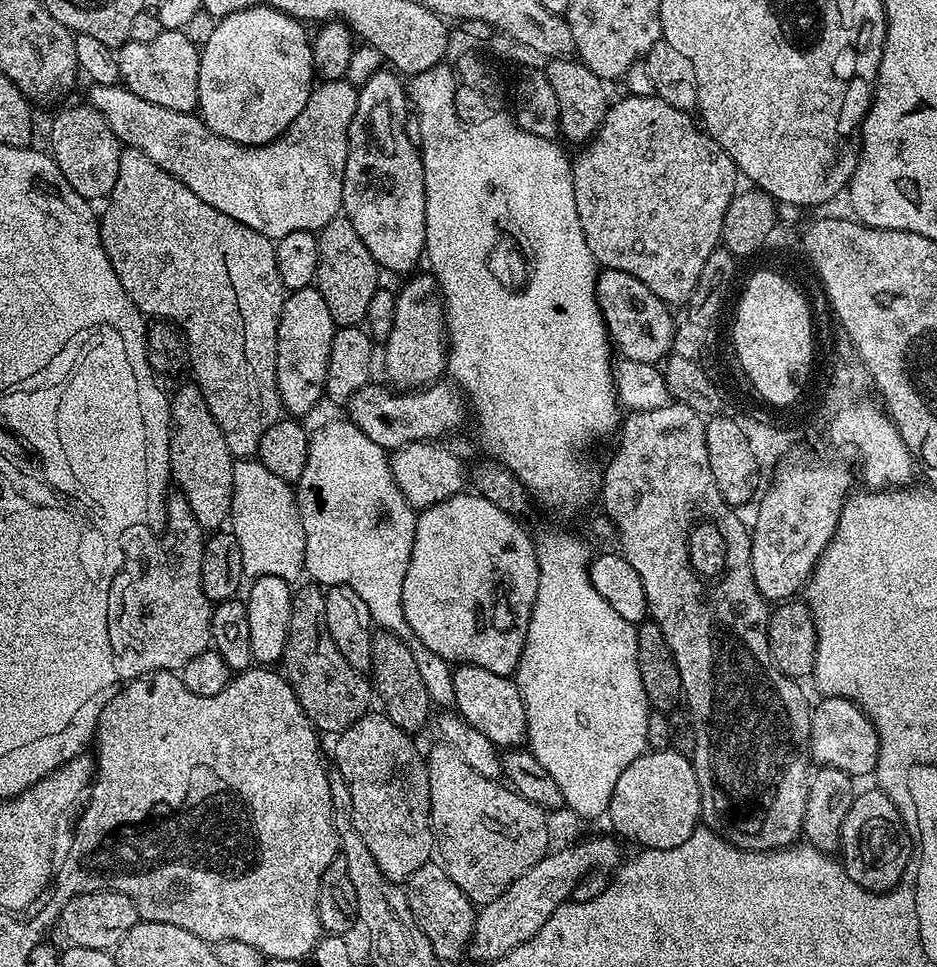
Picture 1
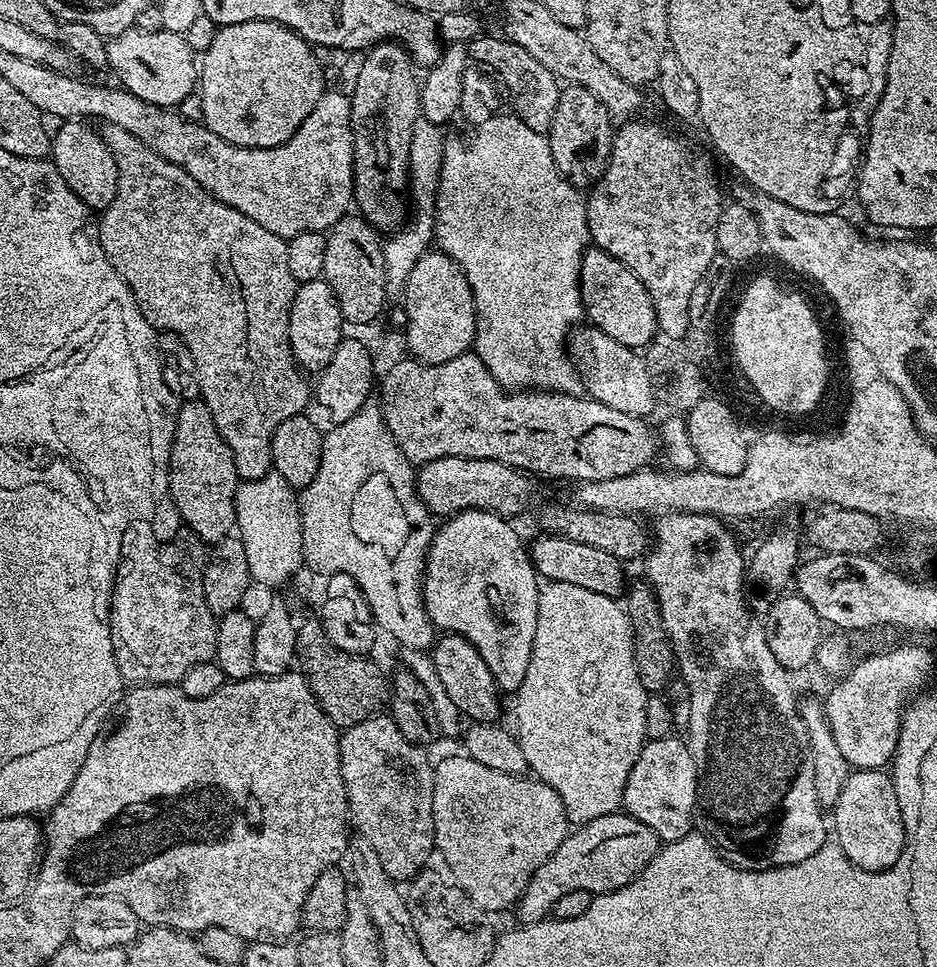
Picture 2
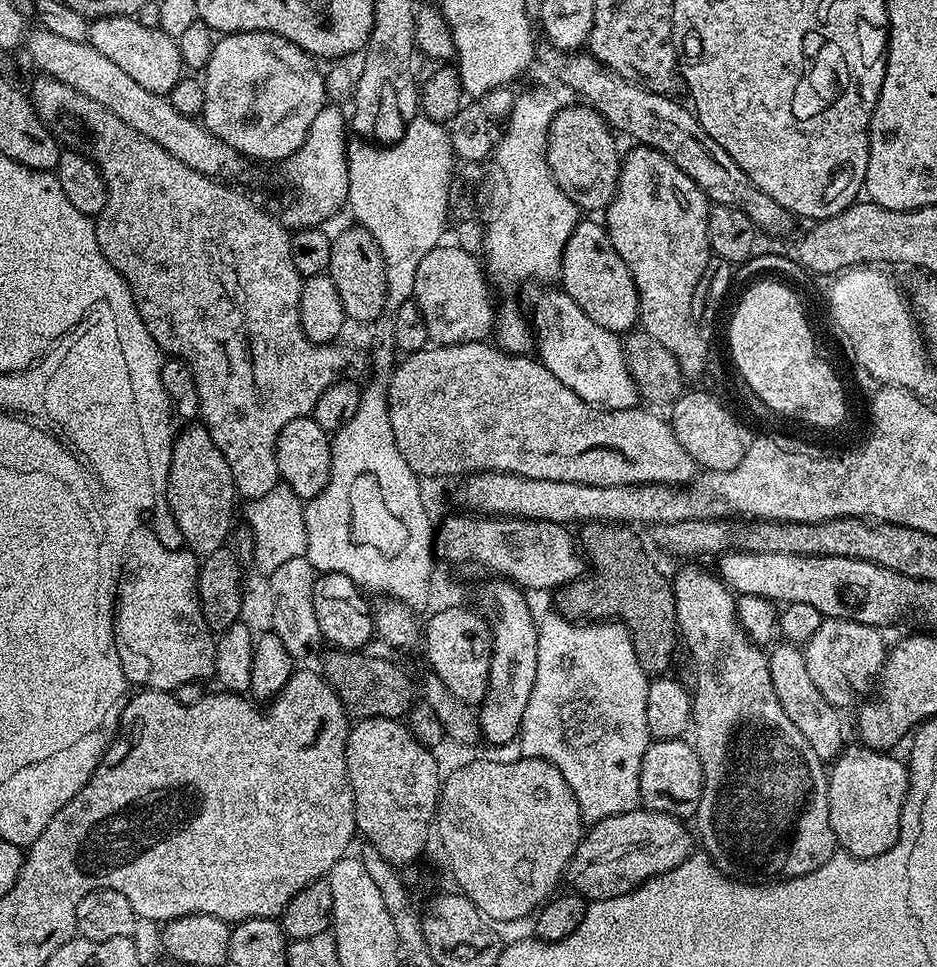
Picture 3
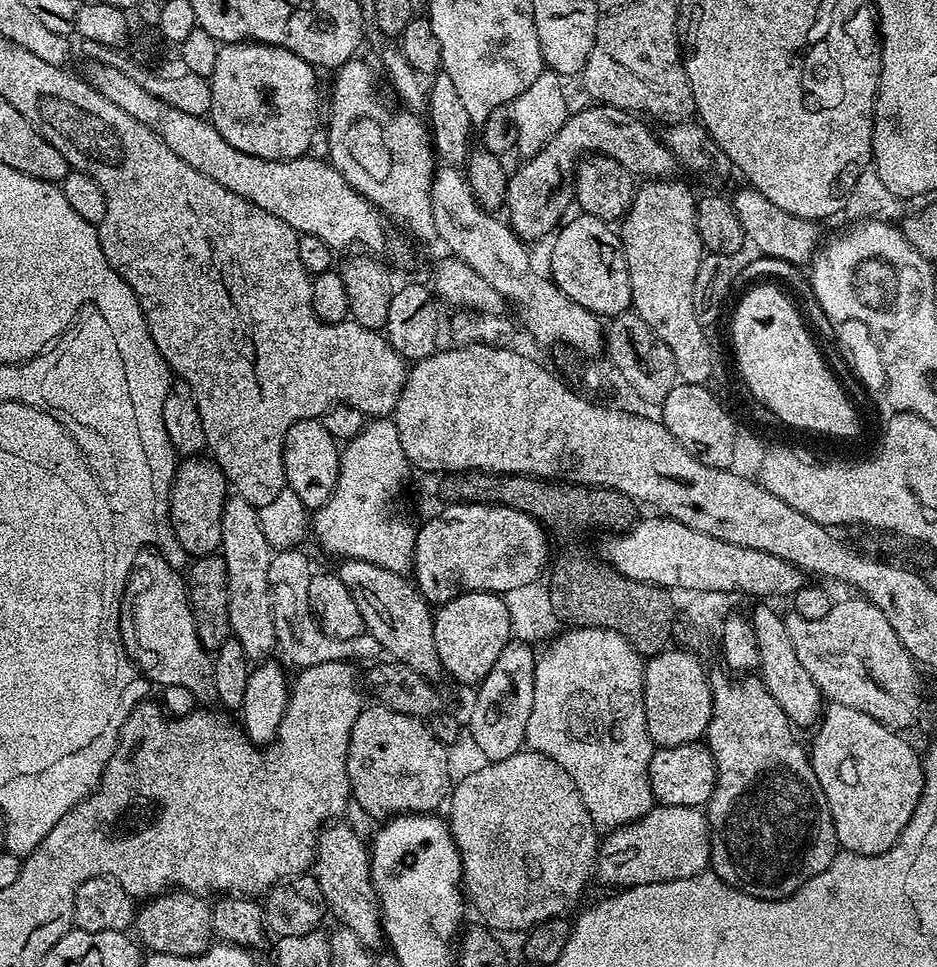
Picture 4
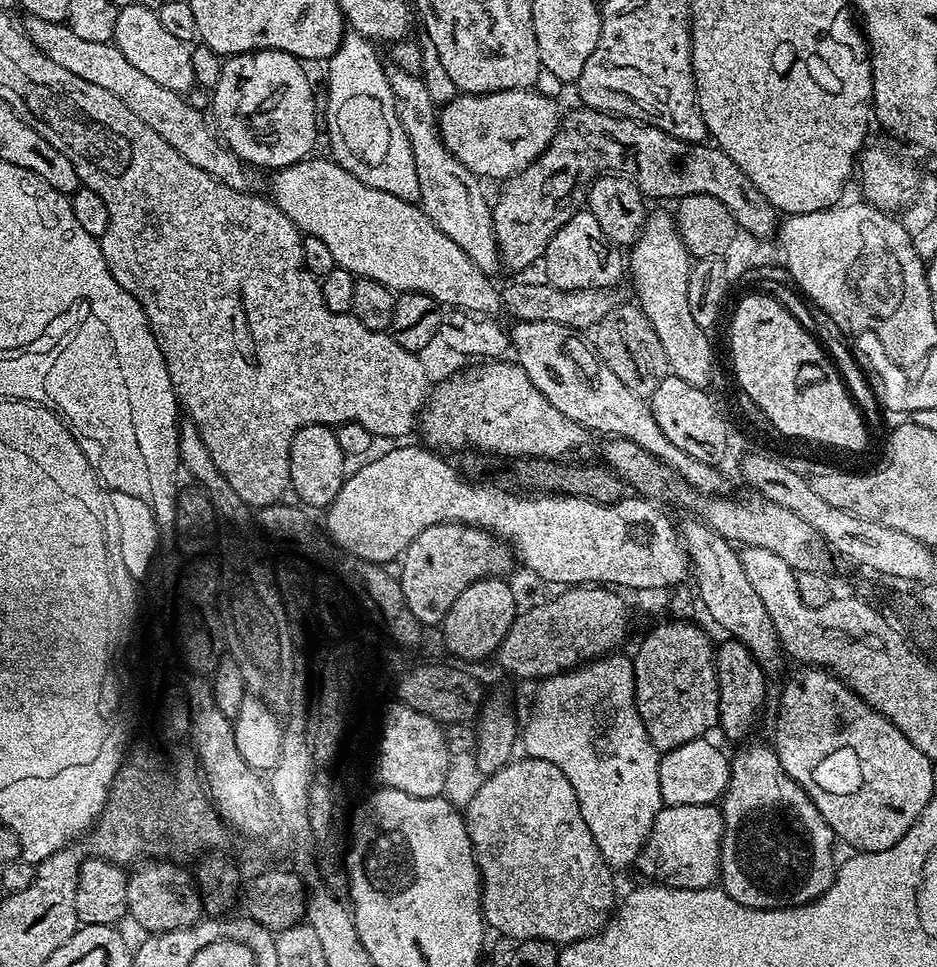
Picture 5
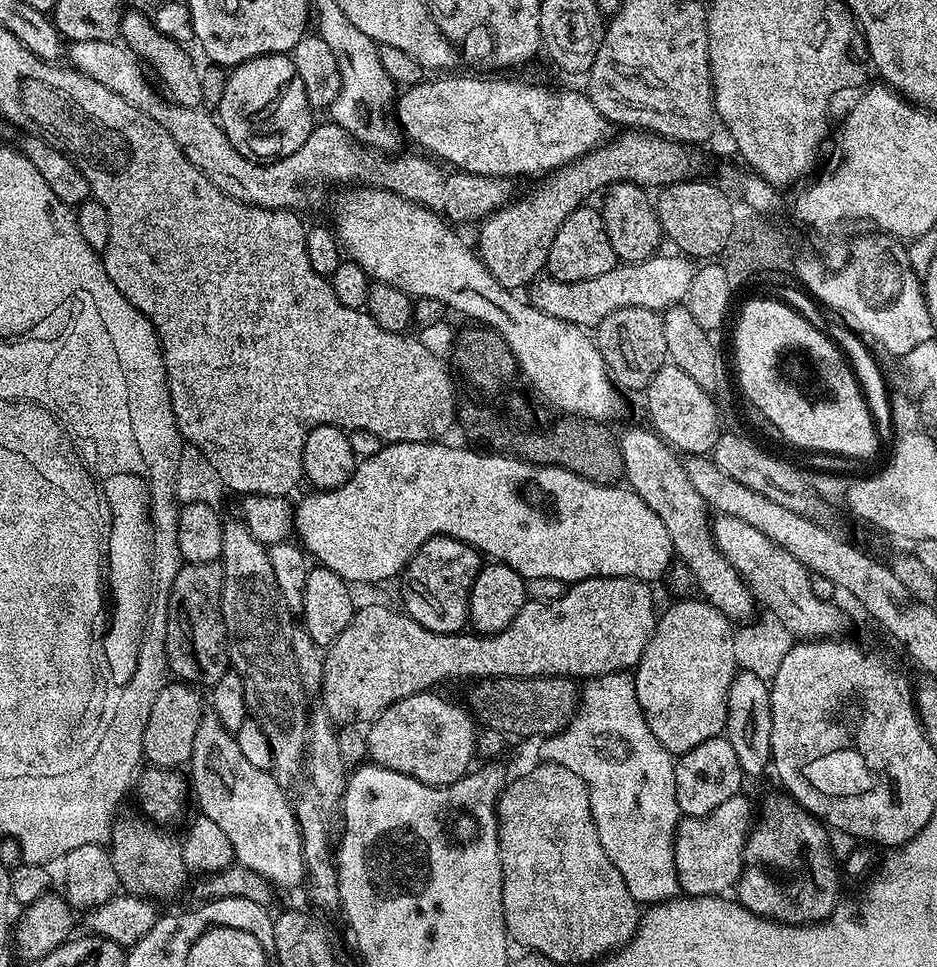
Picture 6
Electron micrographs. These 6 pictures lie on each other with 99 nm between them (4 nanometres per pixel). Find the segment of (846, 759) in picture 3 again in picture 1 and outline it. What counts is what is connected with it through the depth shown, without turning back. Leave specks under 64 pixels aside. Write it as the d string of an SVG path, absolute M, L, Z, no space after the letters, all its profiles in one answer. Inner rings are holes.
M872 786L869 792L861 791L850 806L850 814L846 814L846 822L842 822L839 851L844 852L842 863L847 868L850 878L871 892L890 892L895 888L902 874L910 866L913 854L912 837L908 835L908 827L904 824L904 813L898 810L894 802L879 787Z

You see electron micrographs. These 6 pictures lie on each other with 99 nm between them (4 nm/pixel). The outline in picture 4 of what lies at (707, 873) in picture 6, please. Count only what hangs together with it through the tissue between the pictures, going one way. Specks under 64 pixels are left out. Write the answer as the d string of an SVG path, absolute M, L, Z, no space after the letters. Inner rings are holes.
M653 806L641 820L611 829L605 836L598 848L598 876L620 890L699 876L712 858L708 818L700 808Z

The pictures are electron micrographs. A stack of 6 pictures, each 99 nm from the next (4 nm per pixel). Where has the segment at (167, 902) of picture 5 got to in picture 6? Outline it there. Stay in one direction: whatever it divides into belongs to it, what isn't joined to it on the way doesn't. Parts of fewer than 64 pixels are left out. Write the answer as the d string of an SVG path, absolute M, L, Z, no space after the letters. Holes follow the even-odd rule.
M143 815L124 816L112 821L112 838L110 841L110 855L114 862L114 870L118 873L118 882L121 889L129 896L142 896L151 898L153 901L161 902L167 896L172 896L175 892L180 892L184 888L184 883L190 879L188 867L184 865L182 858L182 846L177 837L172 837L171 831L165 830L161 825L152 823Z

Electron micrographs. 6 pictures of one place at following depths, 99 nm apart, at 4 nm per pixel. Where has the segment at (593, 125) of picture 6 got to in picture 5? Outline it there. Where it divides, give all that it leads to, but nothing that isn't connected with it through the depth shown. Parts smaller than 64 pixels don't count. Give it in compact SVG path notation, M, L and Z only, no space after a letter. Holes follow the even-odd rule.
M519 88L487 92L481 96L456 94L453 97L438 112L440 137L466 170L485 181L503 182L526 170L530 162L547 150L560 128L562 111L556 105L557 101L535 90Z

